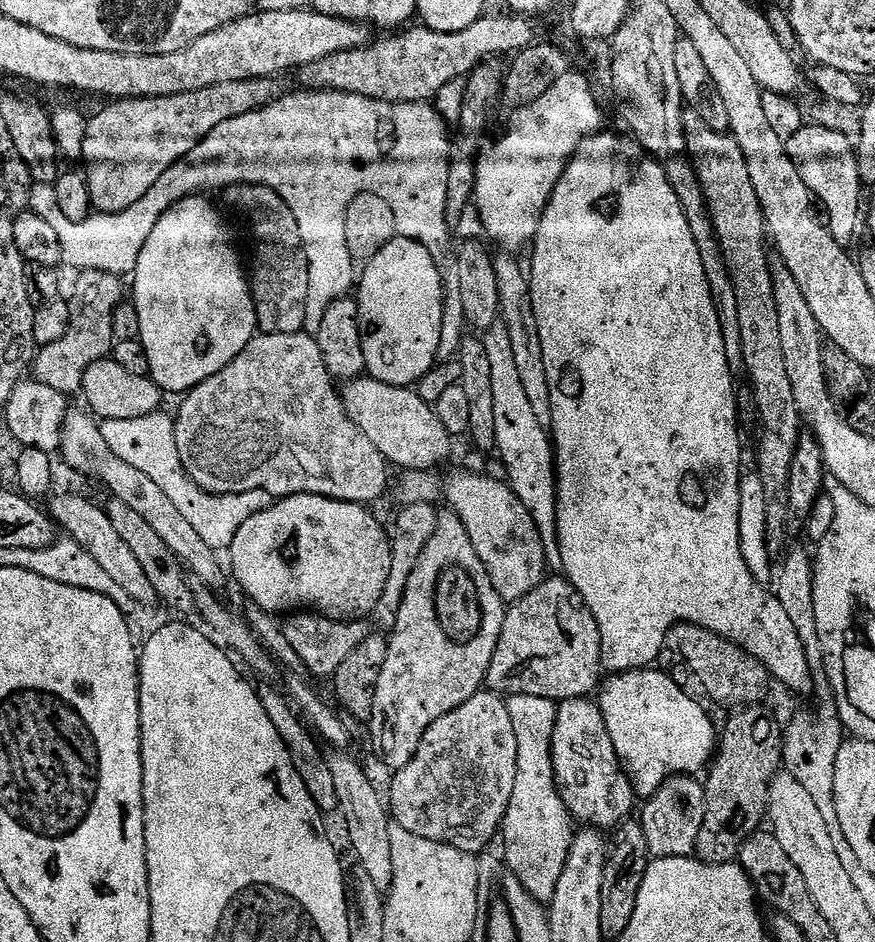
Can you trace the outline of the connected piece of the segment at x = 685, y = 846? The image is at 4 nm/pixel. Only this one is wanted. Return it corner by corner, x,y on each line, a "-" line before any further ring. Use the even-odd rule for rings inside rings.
692,774
670,776
656,792
643,801
644,809
640,812
640,828
644,831
643,843
648,845
649,853
653,857
669,856
692,856
698,842
698,830
702,830
702,818
704,817
704,784
696,781
697,777

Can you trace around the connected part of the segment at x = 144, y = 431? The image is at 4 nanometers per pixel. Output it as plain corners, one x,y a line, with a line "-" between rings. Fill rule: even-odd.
164,410
151,412
142,418
100,420
98,435
112,453
118,458
122,458
122,462
126,462
126,466
134,466
134,470
146,474
146,478
150,478
150,482
157,484
158,490
162,490
162,494
166,494
166,498
170,498
170,502
174,502
174,510
178,510
178,514
182,514
182,518
186,518
186,522
190,522
190,526
194,526
195,532
201,536
202,542
206,542
206,546
210,546
214,550
231,549
234,534
238,534
238,530
242,530
242,526
246,522
250,522
250,518
254,518
254,514
262,514
262,510
269,508
274,503
274,498
266,490
250,490
225,496
216,496
212,492
201,490
186,474
186,470
182,466
182,458
178,458
176,421
171,415
167,416
166,412

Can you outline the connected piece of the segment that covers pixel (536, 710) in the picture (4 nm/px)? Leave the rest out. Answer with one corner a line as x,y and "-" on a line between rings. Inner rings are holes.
509,696
506,703
518,740
514,794
502,825
502,840
504,836
504,848
508,851
507,871
520,879
520,885
535,900
547,906
552,903
568,848
574,839
574,820
556,789
556,775
552,769
552,735
557,705
537,696
-
524,855
545,856
548,860
520,860

